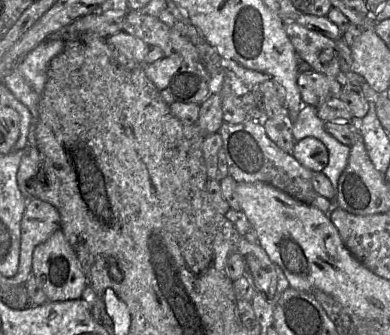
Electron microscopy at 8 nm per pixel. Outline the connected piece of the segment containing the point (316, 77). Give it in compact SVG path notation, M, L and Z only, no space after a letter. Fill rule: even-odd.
M315 71L299 73L297 85L302 102L314 107L331 98L339 98L342 89L342 84L337 78Z

